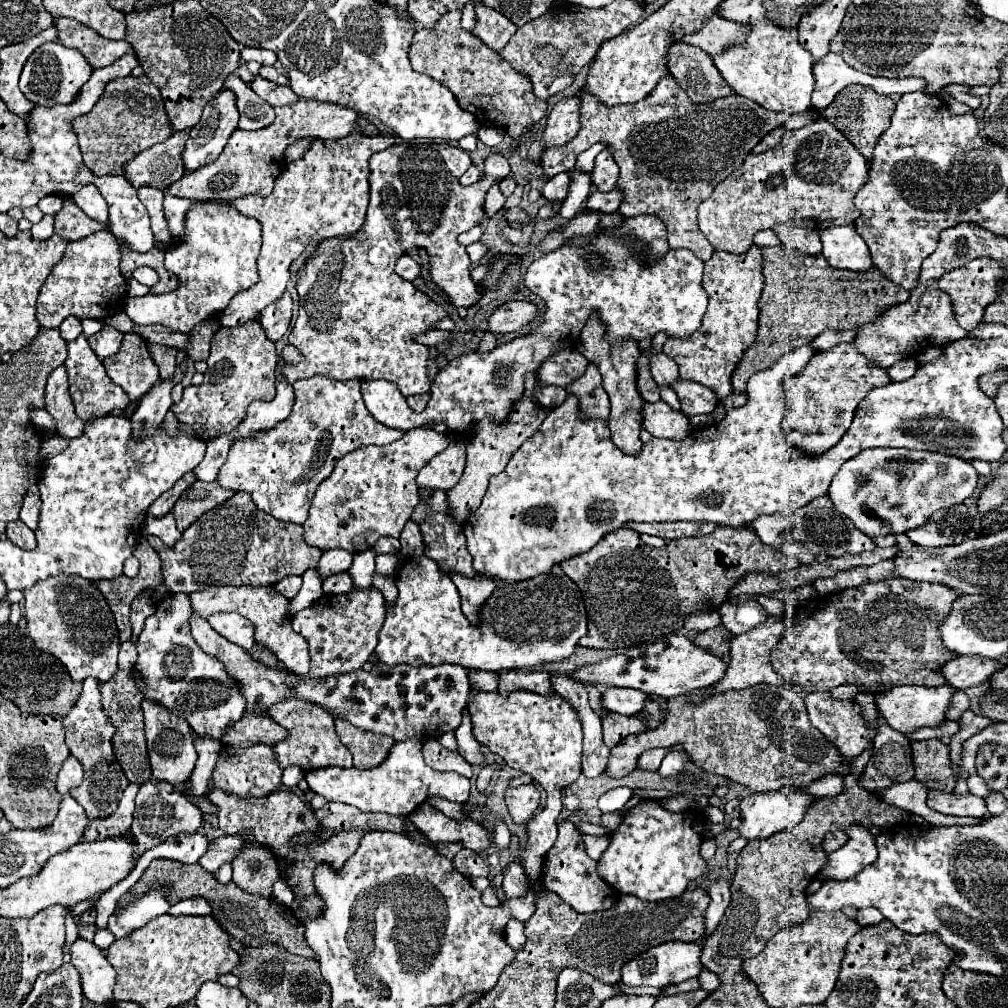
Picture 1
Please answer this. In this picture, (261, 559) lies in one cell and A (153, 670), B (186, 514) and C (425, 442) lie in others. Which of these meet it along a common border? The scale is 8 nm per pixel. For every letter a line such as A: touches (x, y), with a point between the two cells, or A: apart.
A: touches (179, 592)
B: touches (209, 510)
C: touches (306, 543)

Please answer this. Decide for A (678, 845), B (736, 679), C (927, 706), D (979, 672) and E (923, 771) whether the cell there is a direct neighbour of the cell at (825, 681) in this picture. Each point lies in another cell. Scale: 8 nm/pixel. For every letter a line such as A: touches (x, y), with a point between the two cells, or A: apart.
A: apart
B: touches (770, 655)
C: touches (910, 685)
D: touches (940, 669)
E: apart

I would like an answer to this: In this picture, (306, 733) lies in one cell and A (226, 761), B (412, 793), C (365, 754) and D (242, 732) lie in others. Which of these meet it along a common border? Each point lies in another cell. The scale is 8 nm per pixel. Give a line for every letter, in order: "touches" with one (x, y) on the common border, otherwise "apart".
A: touches (276, 760)
B: touches (330, 766)
C: touches (342, 742)
D: touches (280, 726)

